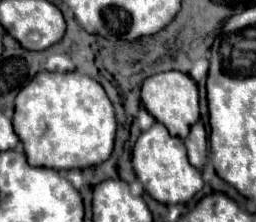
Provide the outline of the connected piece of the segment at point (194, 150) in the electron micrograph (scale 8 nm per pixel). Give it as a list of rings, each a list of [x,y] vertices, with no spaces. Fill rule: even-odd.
[[[203,123],[193,125],[189,137],[185,139],[185,147],[187,147],[189,163],[201,171],[205,165],[205,157],[207,157],[207,131]]]

